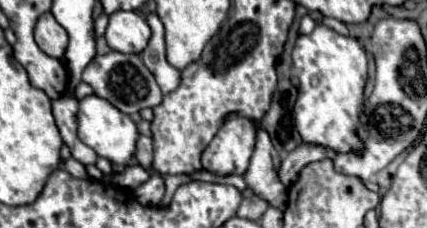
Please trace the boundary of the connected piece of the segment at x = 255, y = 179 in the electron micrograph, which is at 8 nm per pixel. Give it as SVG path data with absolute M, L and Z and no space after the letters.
M257 127L255 131L257 131L257 143L255 143L255 149L253 149L253 155L249 159L249 167L243 179L247 187L255 191L255 195L263 197L273 207L285 209L287 207L287 187L277 179L281 157L269 139L269 133L261 127Z

